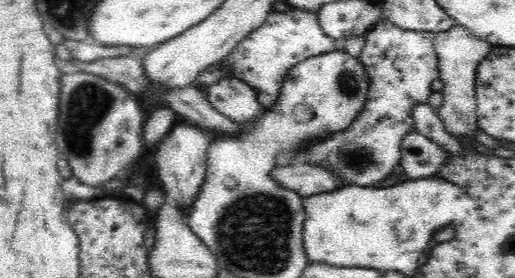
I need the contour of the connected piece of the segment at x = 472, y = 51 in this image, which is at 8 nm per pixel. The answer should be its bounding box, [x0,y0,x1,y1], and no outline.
[434,25,493,139]

